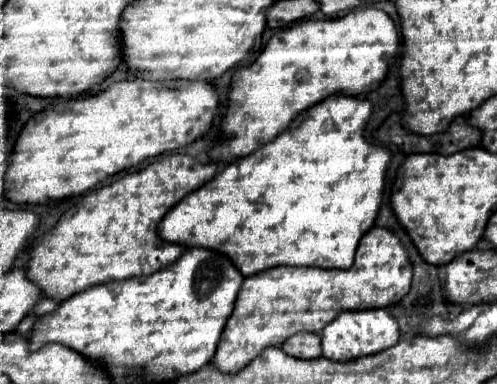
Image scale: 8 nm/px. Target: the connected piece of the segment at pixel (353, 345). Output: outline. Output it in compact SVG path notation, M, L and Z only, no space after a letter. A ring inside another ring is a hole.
M361 310L361 312L341 312L331 324L321 332L323 356L329 360L357 360L359 356L369 356L387 350L399 342L399 326L389 316L387 310Z

